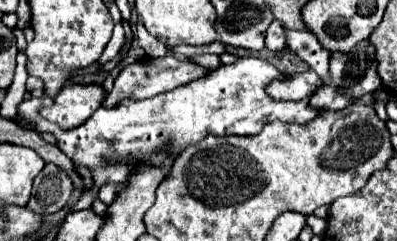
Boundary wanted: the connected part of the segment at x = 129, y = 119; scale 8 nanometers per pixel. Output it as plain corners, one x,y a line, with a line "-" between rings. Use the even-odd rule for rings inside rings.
238,58
232,64
219,66
210,71
208,76
194,80
176,90
158,94
154,98
146,98
138,104
138,100
122,100
116,108
108,110
100,106
82,126
72,130
62,130
52,122
44,120
38,114
38,108
46,104
46,96
24,100
18,108
20,118
30,120
36,132
52,132
58,140
58,148
72,158
90,168
94,176
94,194
106,182
126,182
134,170
134,164
140,160
152,160
160,164
166,158
164,140
172,136
172,154
178,156
186,144
200,142
208,132
224,136
254,136
264,124
280,120
280,122
296,122
306,124
322,112
320,108
310,108
310,98
302,102
284,102
272,100
266,94
266,86
274,80
290,78
280,72
266,60
260,58

